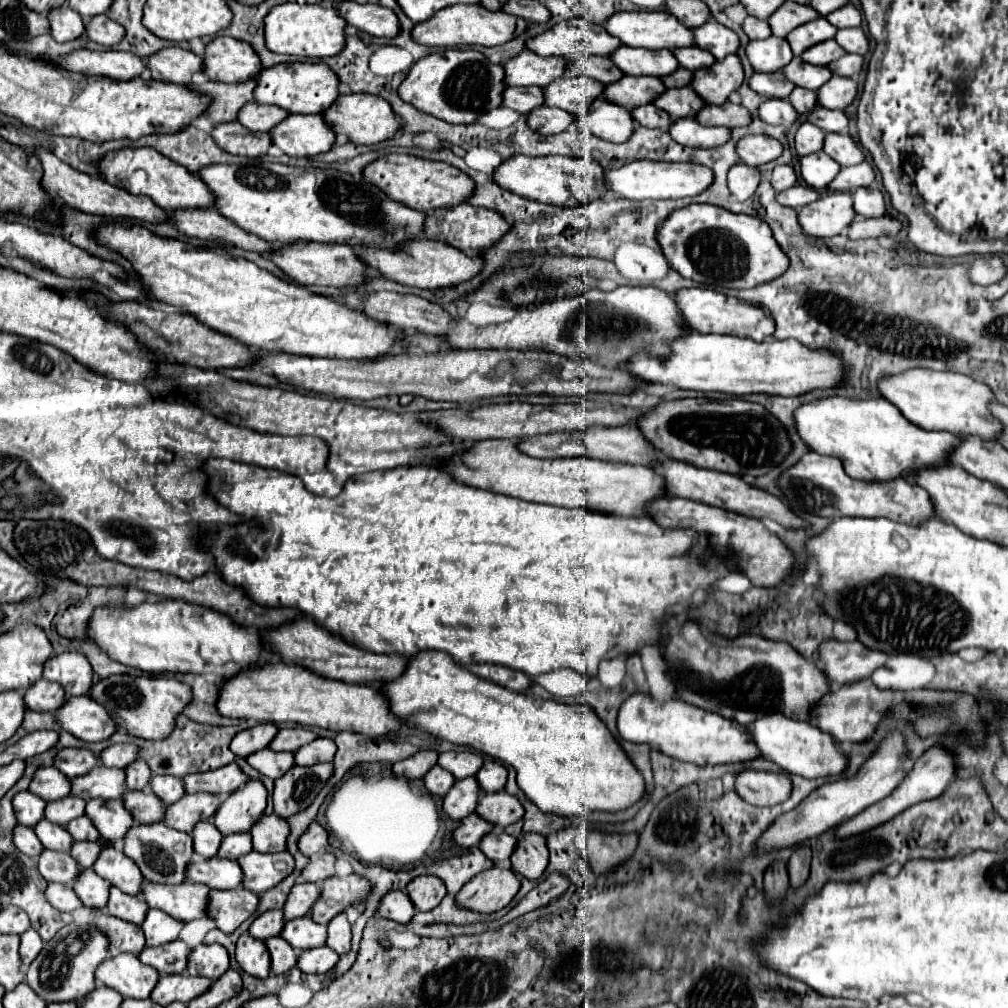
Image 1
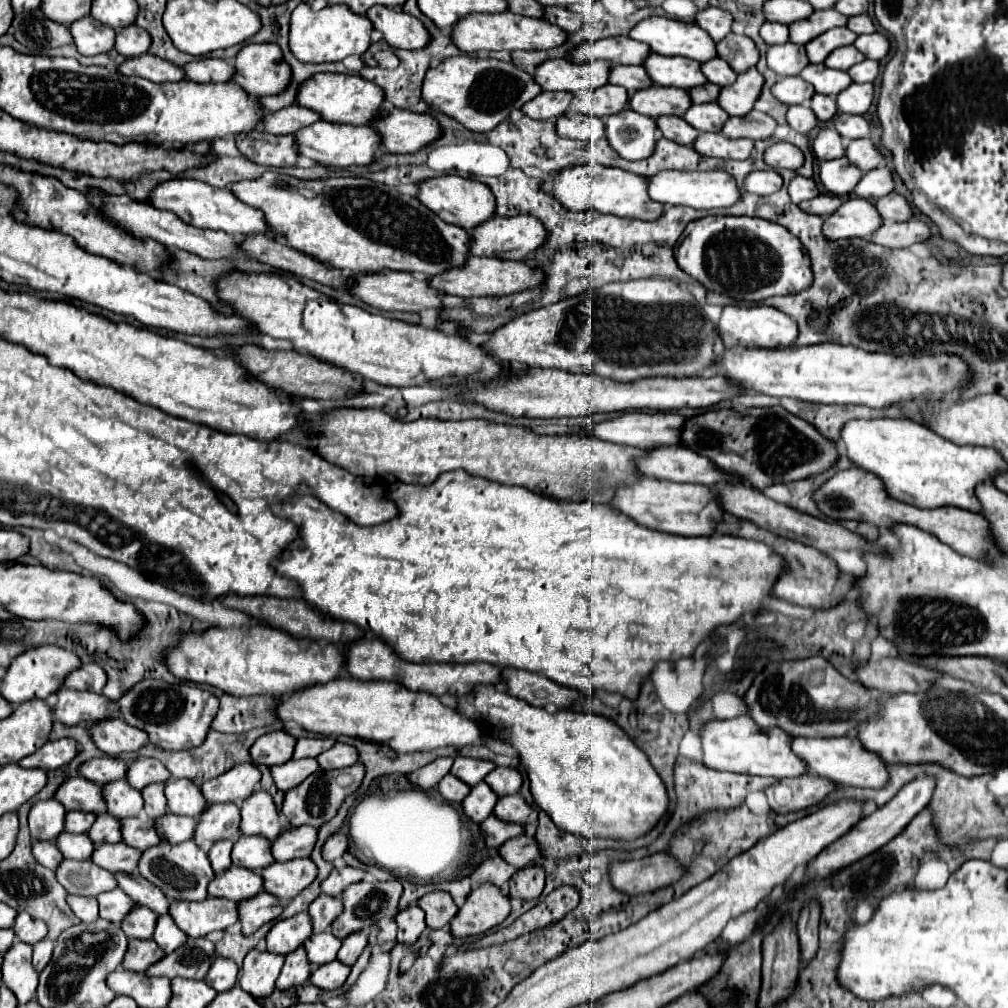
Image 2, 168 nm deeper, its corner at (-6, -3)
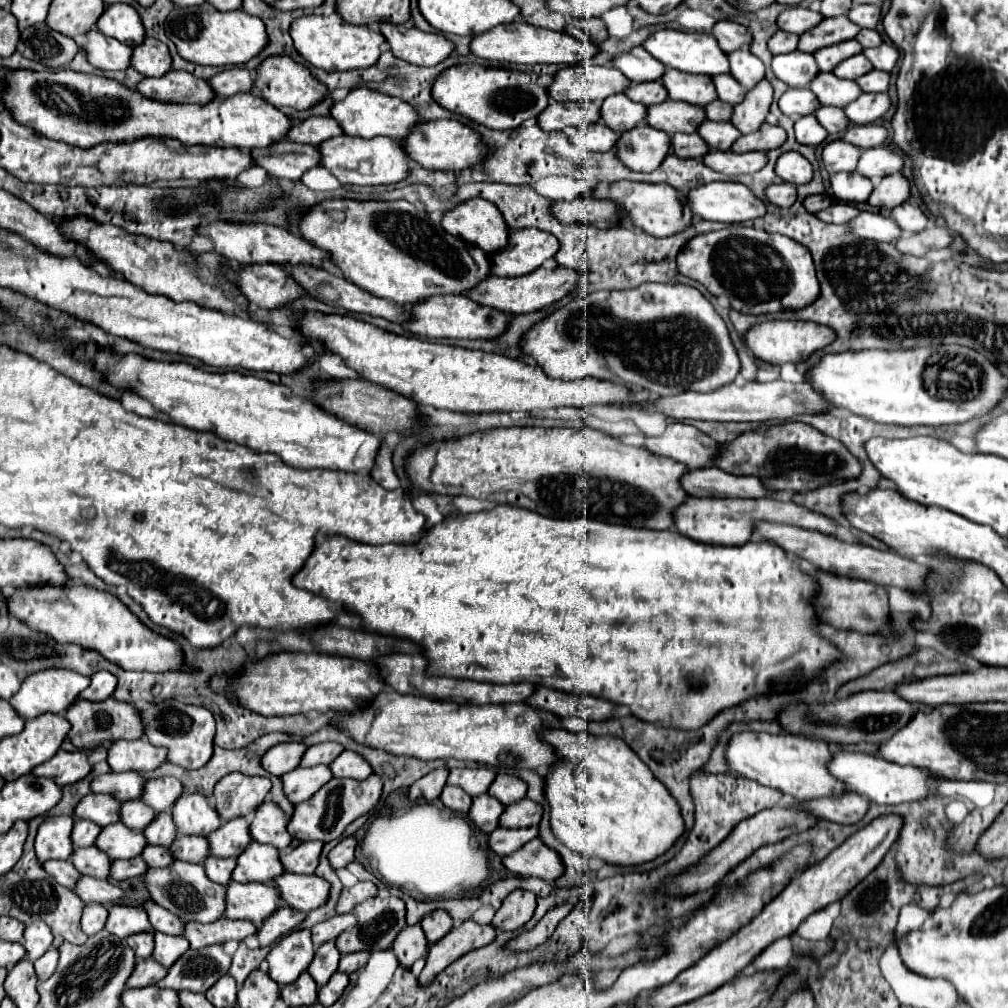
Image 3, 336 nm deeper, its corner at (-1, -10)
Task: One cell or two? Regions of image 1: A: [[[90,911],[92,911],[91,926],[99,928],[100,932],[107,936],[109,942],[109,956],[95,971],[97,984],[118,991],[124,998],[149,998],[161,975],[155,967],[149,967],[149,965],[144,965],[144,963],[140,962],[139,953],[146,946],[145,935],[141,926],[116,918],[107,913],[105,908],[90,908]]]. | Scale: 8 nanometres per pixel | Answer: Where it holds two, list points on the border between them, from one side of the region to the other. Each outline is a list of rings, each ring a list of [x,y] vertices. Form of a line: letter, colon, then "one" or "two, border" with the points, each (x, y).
A: two, border (109, 956), (116, 956), (121, 953), (133, 953), (138, 956)

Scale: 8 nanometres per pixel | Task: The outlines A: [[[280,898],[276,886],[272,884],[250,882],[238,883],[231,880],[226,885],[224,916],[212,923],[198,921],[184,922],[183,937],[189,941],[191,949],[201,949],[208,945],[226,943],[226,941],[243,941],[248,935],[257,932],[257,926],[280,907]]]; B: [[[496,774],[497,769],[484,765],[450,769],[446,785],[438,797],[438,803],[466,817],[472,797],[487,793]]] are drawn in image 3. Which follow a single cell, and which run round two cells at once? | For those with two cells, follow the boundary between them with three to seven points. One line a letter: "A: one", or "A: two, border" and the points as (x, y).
A: two, border (223, 916), (249, 920), (256, 926)
B: two, border (446, 784), (460, 787), (471, 797)

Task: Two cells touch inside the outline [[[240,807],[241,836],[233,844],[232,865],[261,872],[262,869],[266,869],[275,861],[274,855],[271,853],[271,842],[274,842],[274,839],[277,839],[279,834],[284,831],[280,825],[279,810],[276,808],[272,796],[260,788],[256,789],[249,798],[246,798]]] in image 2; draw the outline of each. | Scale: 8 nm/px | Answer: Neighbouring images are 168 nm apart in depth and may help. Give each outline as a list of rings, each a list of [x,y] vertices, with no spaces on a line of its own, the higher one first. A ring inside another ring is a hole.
[[[260,788],[256,789],[240,804],[240,807],[241,834],[261,835],[271,843],[284,831],[280,825],[279,810],[268,792]]]
[[[241,834],[238,841],[233,844],[231,857],[232,865],[255,872],[261,872],[275,861],[270,841],[261,835]]]

